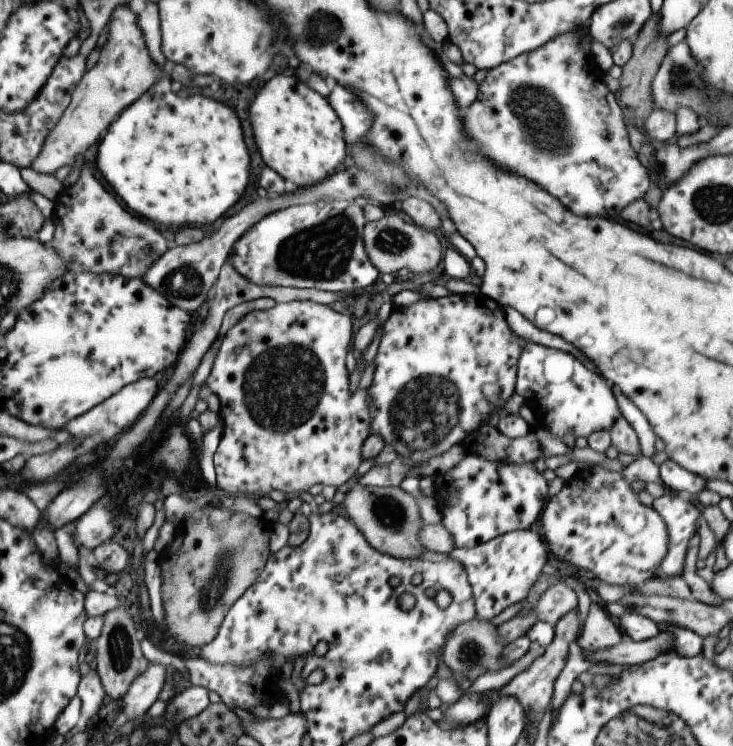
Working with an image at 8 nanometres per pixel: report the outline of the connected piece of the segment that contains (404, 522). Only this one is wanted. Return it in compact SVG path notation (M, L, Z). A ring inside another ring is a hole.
M356 483L347 490L342 504L347 518L375 550L399 560L417 560L425 552L423 544L417 540L417 532L423 522L416 500L401 488L361 486Z

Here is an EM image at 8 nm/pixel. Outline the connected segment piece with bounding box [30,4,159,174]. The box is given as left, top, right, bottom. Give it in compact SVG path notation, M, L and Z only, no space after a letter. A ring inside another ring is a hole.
M117 5L106 25L107 38L99 50L95 64L81 76L70 94L67 108L61 114L53 130L47 134L37 158L30 168L41 174L54 174L63 164L72 164L77 154L83 154L93 142L97 142L109 125L127 106L149 90L157 80L159 72L153 66L141 30L137 28L137 14L129 6Z

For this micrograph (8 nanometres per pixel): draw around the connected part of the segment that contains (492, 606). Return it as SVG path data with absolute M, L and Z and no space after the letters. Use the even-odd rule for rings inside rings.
M519 529L494 536L471 548L454 548L448 558L456 560L466 572L474 600L474 617L488 621L507 606L525 600L541 570L548 567L550 554L541 536L529 529Z

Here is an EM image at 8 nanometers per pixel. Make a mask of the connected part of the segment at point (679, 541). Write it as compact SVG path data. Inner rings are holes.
M669 490L655 498L651 508L665 522L667 528L667 554L653 570L653 577L658 580L667 580L673 576L680 576L683 570L683 560L687 552L687 542L695 534L695 520L700 514L700 507L691 501L681 500Z

